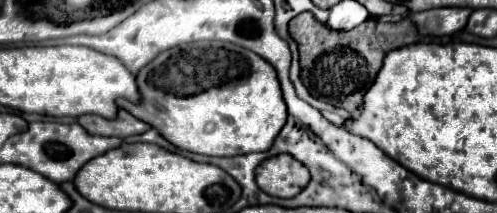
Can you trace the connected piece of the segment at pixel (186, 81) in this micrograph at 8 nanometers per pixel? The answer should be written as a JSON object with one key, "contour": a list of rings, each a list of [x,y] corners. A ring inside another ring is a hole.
{"contour":[[[195,41],[177,45],[149,61],[135,79],[141,101],[117,101],[117,105],[149,123],[183,151],[213,157],[267,151],[287,119],[275,69],[257,53],[235,43]],[[207,123],[215,123],[215,129],[207,131]]]}

